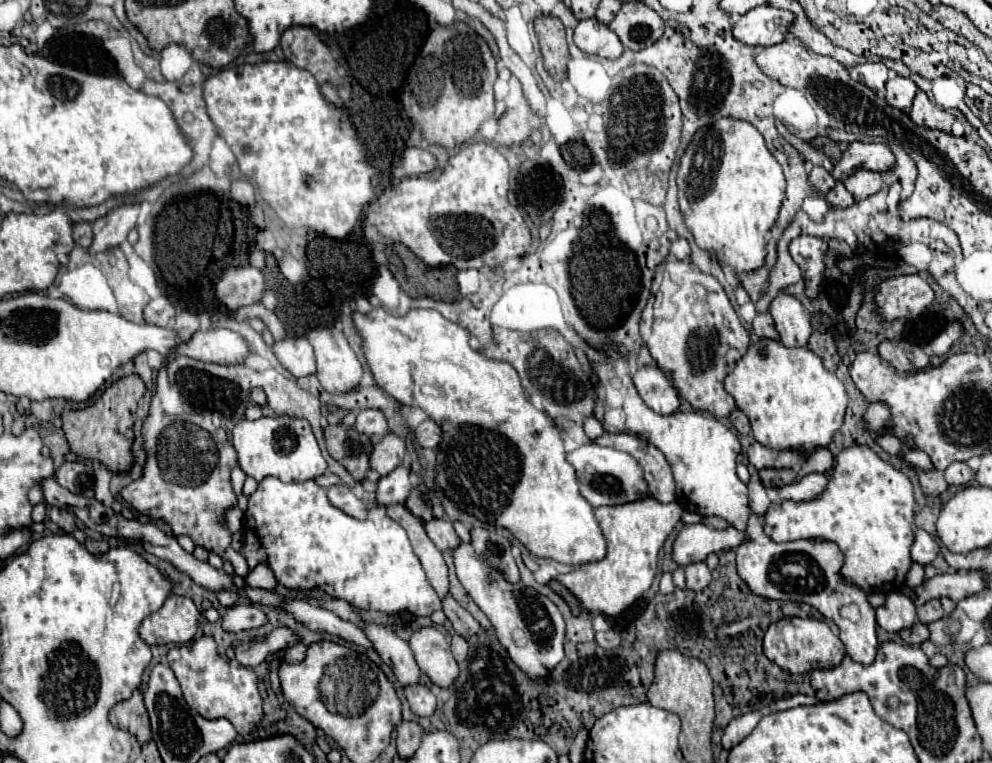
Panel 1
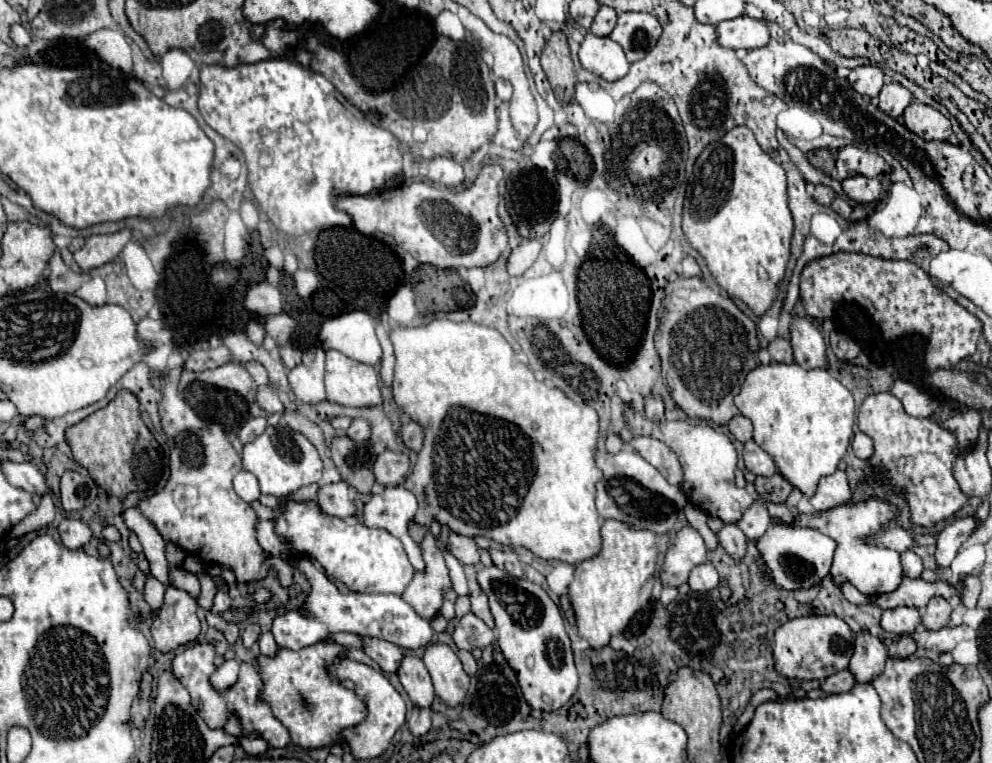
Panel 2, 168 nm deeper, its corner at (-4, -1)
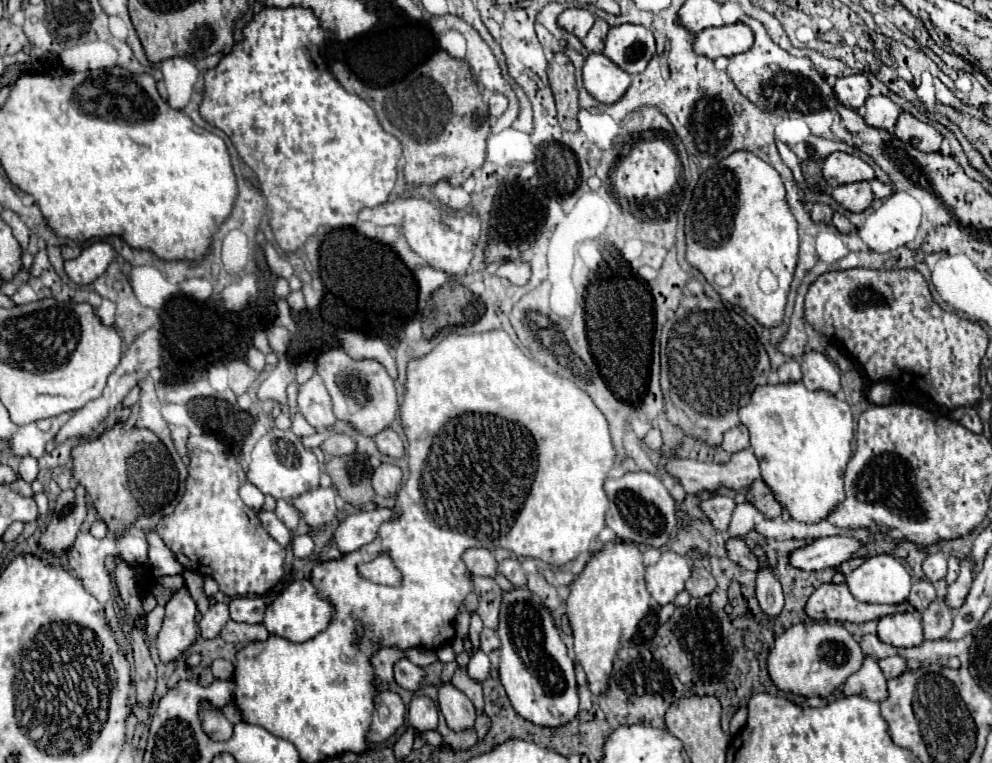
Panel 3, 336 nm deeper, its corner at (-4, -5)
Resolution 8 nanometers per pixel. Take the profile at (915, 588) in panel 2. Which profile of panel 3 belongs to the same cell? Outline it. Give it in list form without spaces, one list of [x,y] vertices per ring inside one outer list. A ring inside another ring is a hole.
[[[822,584],[806,604],[810,618],[830,622],[870,622],[898,612],[916,612],[916,608],[908,600],[898,604],[858,602],[846,584]]]

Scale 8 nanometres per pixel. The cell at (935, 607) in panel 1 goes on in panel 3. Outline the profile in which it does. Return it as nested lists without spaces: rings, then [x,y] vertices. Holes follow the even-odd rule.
[[[934,600],[922,612],[922,624],[926,640],[946,638],[948,630],[952,628],[952,608],[944,600]]]

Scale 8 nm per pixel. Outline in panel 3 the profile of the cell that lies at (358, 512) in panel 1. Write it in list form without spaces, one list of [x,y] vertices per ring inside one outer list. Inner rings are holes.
[[[330,486],[330,488],[308,490],[304,496],[294,498],[292,502],[312,528],[320,528],[324,524],[330,524],[338,516],[334,500],[336,500],[336,490]]]

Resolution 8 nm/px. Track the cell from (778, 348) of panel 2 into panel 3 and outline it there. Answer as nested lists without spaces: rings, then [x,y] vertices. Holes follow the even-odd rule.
[[[792,358],[788,362],[784,362],[780,368],[778,368],[778,376],[780,376],[780,382],[792,382],[792,380],[800,380],[802,374],[800,374],[800,366],[798,362]]]

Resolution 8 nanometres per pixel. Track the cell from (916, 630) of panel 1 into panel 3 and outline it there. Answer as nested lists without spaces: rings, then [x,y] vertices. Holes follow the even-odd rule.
[[[890,656],[890,658],[882,658],[880,660],[880,668],[884,672],[886,678],[892,676],[900,676],[900,672],[906,670],[906,660],[902,656]]]

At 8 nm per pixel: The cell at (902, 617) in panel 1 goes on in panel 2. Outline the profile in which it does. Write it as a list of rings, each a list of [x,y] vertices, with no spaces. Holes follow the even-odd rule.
[[[892,608],[884,610],[880,618],[880,626],[890,634],[912,634],[920,624],[920,614],[916,608]]]

